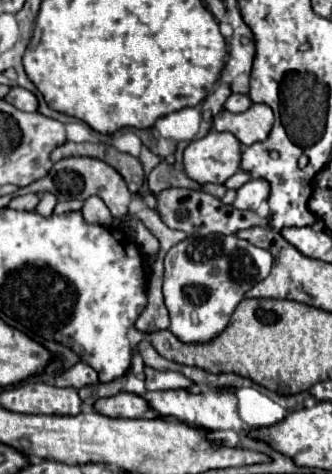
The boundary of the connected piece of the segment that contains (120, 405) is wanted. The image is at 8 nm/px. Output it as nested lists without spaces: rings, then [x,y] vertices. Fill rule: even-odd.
[[[117,393],[115,397],[109,399],[99,399],[95,403],[95,409],[107,417],[129,417],[129,419],[139,419],[143,417],[151,407],[145,403],[143,397],[133,395],[133,393]]]

